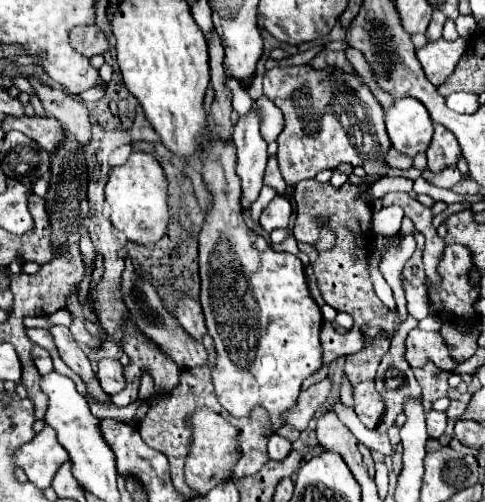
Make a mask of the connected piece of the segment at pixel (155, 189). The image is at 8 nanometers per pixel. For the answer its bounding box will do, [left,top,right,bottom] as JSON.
[105,151,169,245]

